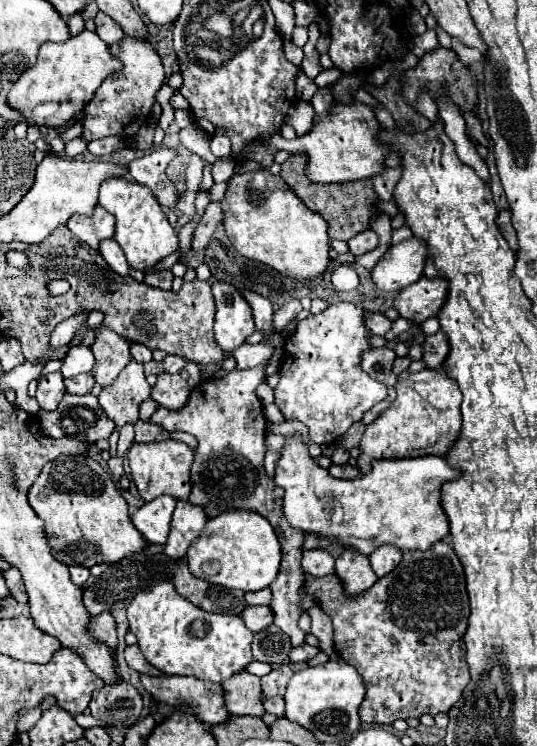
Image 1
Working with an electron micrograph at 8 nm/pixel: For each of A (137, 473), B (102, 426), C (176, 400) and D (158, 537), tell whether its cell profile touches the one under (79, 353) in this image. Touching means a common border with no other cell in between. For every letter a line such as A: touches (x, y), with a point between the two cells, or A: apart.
A: apart
B: apart
C: apart
D: apart

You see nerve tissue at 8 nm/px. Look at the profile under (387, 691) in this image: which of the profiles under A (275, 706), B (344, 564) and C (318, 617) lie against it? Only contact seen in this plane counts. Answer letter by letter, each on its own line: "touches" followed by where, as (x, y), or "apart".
A: apart
B: touches (351, 595)
C: touches (331, 625)

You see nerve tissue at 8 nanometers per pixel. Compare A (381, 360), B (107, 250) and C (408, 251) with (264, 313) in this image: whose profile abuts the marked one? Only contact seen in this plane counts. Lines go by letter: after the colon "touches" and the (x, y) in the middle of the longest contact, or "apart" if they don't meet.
A: apart
B: apart
C: apart

